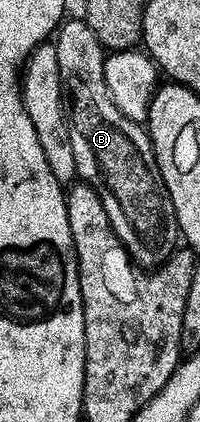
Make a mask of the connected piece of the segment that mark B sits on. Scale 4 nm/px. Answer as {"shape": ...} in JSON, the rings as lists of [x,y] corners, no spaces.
{"shape":[[[64,21],[57,31],[57,41],[54,45],[57,48],[57,60],[61,60],[63,88],[70,98],[69,121],[73,136],[73,156],[77,156],[77,175],[97,192],[131,261],[144,271],[154,271],[164,266],[180,249],[181,231],[173,200],[169,196],[169,188],[165,184],[165,176],[157,164],[150,133],[140,123],[129,120],[129,116],[125,116],[125,112],[121,112],[121,108],[113,104],[109,84],[105,84],[105,64],[108,55],[104,46],[97,40],[93,28],[89,28],[86,21]]]}

